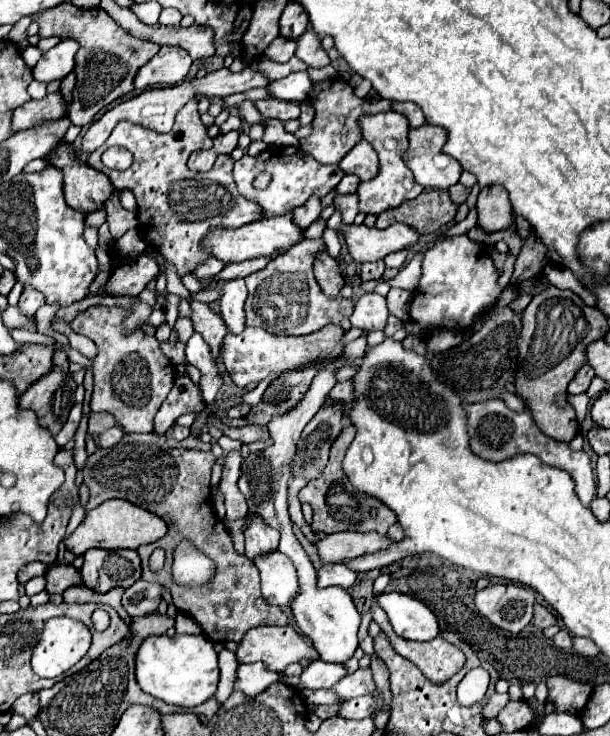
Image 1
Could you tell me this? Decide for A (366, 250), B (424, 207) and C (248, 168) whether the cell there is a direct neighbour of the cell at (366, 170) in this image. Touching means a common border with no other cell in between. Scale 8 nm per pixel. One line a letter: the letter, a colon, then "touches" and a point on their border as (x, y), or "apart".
A: apart
B: apart
C: touches (341, 169)

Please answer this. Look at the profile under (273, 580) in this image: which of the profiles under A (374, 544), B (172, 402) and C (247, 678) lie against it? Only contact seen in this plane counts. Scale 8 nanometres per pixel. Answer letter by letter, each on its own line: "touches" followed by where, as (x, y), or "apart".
A: apart
B: apart
C: apart

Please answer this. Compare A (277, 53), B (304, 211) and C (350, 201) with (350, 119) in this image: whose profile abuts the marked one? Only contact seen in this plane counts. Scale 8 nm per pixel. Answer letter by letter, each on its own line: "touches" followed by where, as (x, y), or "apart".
A: apart
B: apart
C: apart

